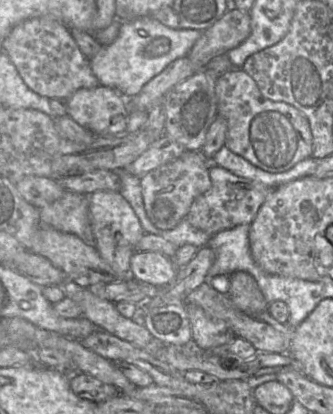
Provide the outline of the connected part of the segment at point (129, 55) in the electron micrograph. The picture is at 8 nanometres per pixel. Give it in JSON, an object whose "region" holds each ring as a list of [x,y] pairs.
{"region":[[[151,16],[121,21],[116,39],[91,58],[90,67],[101,86],[118,91],[126,99],[137,95],[142,87],[160,74],[174,60],[188,56],[203,31],[172,29]]]}

